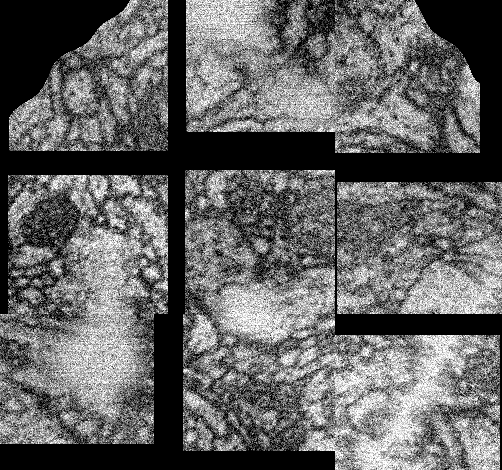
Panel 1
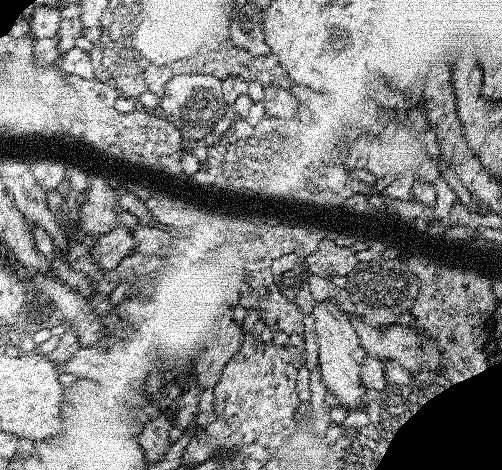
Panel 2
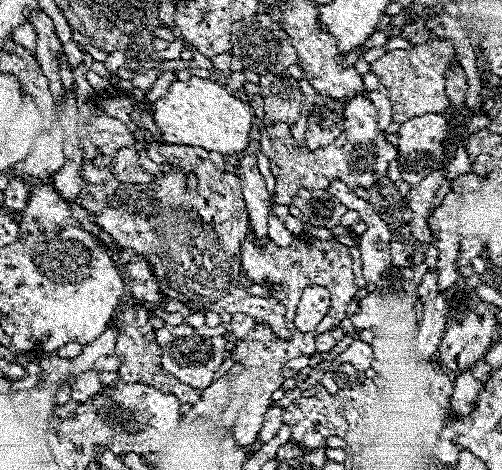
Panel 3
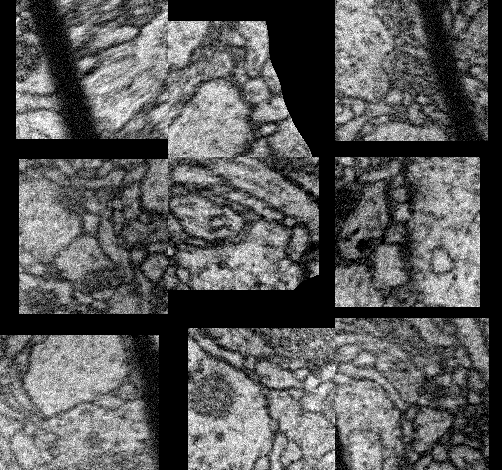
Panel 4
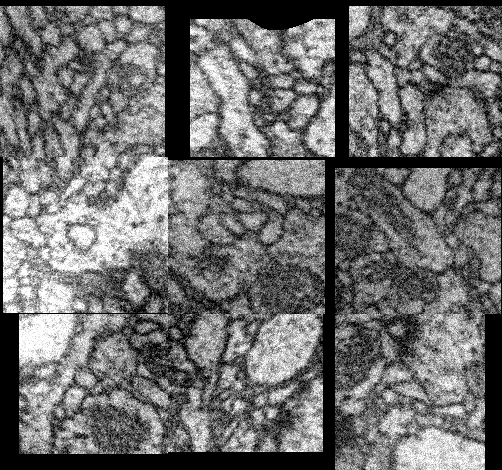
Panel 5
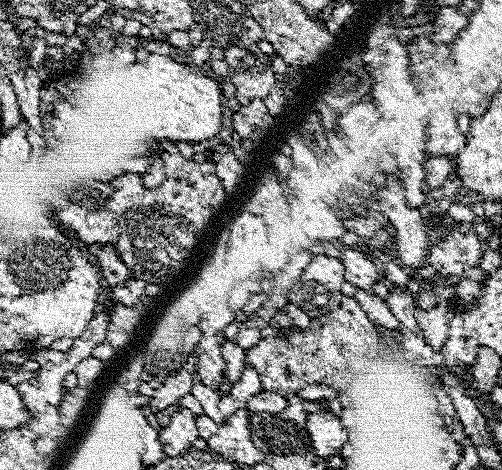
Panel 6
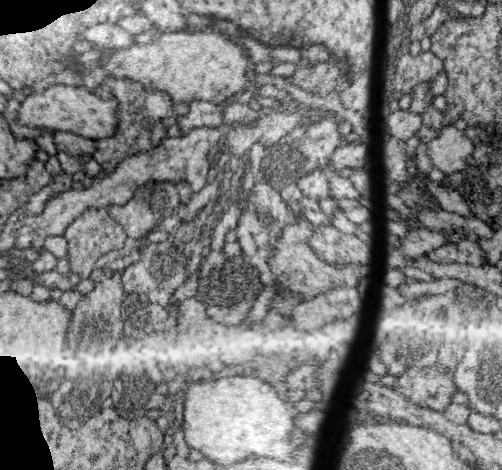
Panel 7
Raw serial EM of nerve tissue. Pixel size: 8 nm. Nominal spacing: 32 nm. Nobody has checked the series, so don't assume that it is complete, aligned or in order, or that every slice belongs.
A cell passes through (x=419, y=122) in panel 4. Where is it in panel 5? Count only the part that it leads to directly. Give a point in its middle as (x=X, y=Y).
(x=353, y=235)

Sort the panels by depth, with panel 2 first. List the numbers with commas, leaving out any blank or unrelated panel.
2, 1, 4, 3, 6, 5, 7

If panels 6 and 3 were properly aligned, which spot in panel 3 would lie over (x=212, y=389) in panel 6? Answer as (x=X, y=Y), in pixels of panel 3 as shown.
(x=244, y=452)

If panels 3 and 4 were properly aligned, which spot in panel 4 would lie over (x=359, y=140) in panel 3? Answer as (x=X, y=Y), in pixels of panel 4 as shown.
(x=482, y=106)

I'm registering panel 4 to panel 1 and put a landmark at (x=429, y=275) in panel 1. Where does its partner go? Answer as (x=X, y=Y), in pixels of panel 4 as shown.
(x=61, y=405)

